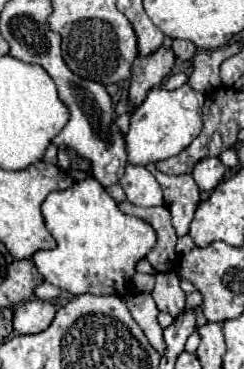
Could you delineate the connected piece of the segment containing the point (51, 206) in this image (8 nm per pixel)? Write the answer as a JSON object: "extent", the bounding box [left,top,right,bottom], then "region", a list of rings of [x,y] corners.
{"extent":[31,178,155,296],"region":[[[85,178],[67,190],[47,194],[41,212],[57,246],[53,250],[37,250],[31,260],[47,282],[75,296],[85,292],[123,296],[129,292],[135,264],[155,244],[155,230],[145,220],[123,214],[95,178]]]}

